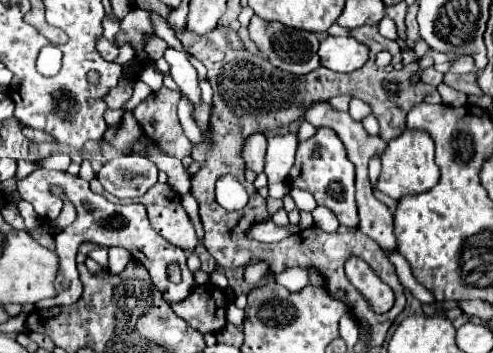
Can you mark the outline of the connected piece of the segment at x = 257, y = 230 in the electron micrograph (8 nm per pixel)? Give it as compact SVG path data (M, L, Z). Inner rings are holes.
M256 222L246 232L246 236L250 240L262 242L262 244L272 244L272 242L280 242L280 240L284 240L290 234L296 234L296 232L298 232L298 226L294 226L294 224L290 228L280 228L274 222Z

